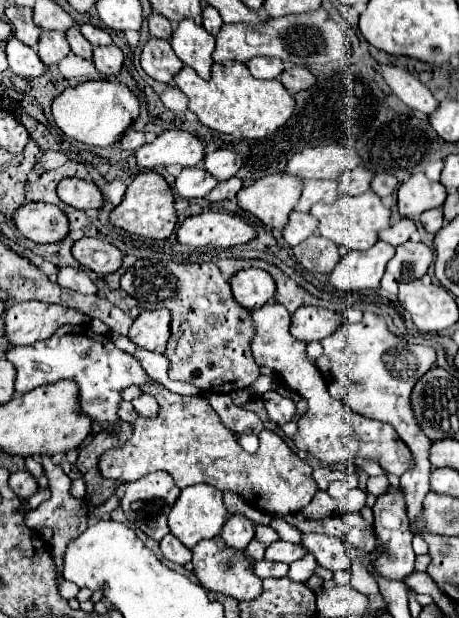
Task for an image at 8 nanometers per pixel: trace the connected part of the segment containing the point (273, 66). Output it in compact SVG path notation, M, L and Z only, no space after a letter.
M251 58L245 64L255 78L263 78L263 80L279 78L283 72L283 62L277 58Z

